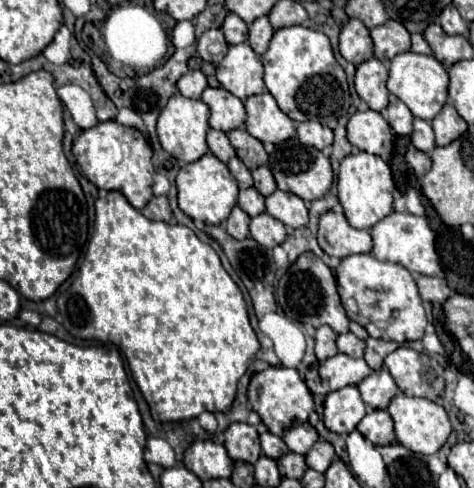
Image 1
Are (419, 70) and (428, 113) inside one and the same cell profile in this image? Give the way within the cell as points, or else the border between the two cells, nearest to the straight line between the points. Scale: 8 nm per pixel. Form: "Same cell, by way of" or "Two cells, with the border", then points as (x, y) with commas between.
Same cell, by way of (409, 79), (416, 105)

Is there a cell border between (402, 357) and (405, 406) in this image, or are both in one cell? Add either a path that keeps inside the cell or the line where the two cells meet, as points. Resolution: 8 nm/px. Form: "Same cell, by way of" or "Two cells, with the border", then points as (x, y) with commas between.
Two cells, with the border (399, 390), (402, 393), (408, 395), (408, 397), (421, 397), (424, 399), (428, 399), (428, 401), (438, 402)

